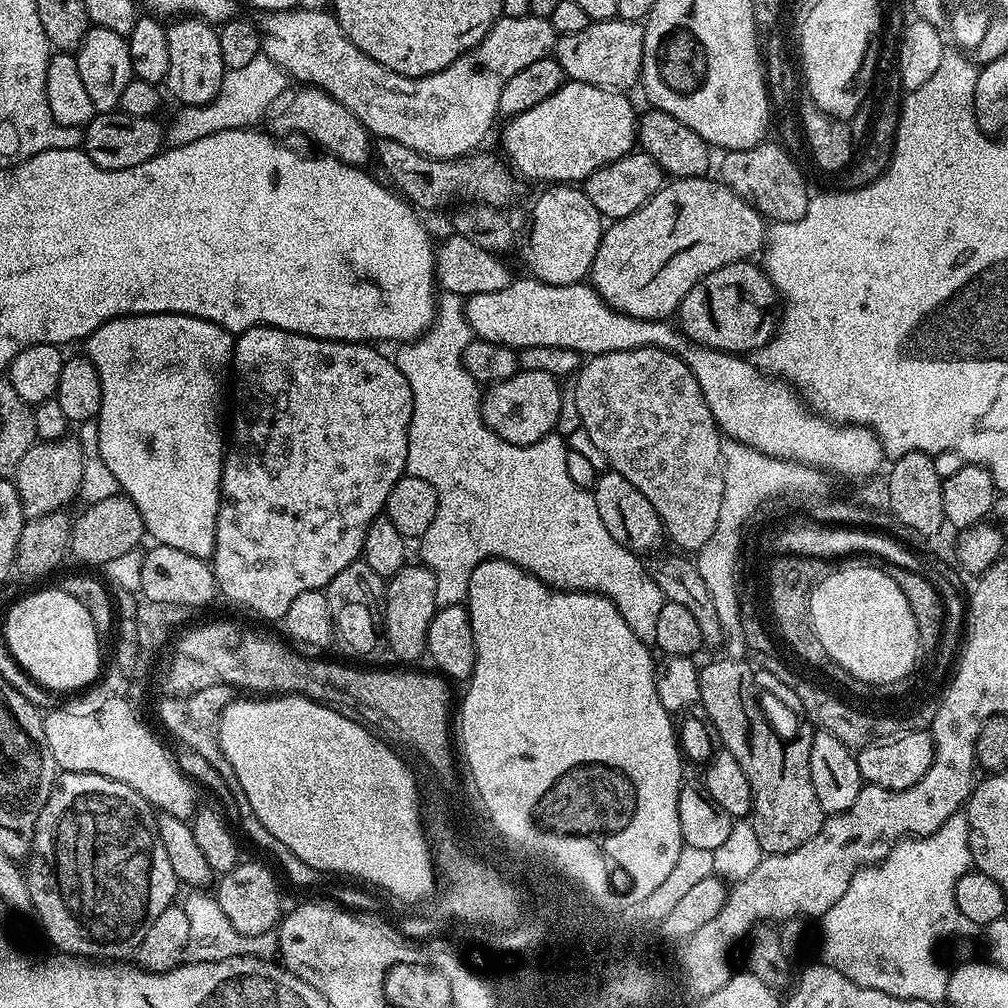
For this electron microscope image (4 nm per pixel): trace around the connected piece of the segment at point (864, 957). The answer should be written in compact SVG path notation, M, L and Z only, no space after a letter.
M957 814L951 816L939 830L932 832L929 836L913 836L898 840L890 850L890 854L886 854L884 860L878 864L870 864L867 868L862 868L854 874L854 878L846 886L846 894L842 894L842 898L823 916L822 924L824 924L824 929L820 932L820 948L824 951L824 956L822 956L823 963L829 964L831 968L838 970L842 974L846 974L846 978L858 986L866 986L870 990L882 990L891 996L906 998L907 1000L921 1000L929 1004L929 1006L936 1006L936 1003L942 1000L942 997L947 993L949 978L946 968L944 972L939 958L936 957L936 947L955 930L956 923L961 923L962 917L956 905L956 887L958 886L958 878L962 874L966 874L972 867L972 855L968 845L967 815Z

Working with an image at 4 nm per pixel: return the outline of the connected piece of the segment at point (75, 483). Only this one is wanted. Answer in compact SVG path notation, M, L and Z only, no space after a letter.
M66 435L61 440L40 440L32 444L30 450L26 450L26 454L22 454L20 461L14 465L17 492L28 492L23 498L22 494L18 494L21 502L26 502L26 509L30 508L25 510L25 517L36 516L36 510L32 510L34 506L50 506L51 512L67 509L67 504L80 496L83 461L84 451L75 435Z

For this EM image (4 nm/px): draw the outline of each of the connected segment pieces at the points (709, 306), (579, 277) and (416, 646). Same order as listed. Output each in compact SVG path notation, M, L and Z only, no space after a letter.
M752 262L727 264L698 281L690 294L682 298L678 309L678 327L685 337L696 344L733 354L752 354L763 348L770 336L760 331L768 311L775 304L777 307L778 293L767 272L757 265L756 268Z
M552 186L536 200L528 220L528 237L524 240L524 264L537 280L554 286L581 283L591 273L594 254L598 254L606 221L586 198L583 187Z
M415 562L405 563L387 581L384 589L384 638L386 648L389 653L393 652L400 660L416 660L421 655L425 655L428 646L428 631L430 630L430 622L434 618L436 609L436 583L434 582L434 574L429 568L424 567L423 563Z

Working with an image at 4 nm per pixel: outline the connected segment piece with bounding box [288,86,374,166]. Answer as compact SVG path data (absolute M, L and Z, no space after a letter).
M304 86L299 90L301 92L288 104L289 126L313 136L324 147L321 149L336 159L357 166L367 165L367 160L370 160L374 152L374 140L368 127L329 92L323 92L315 86Z

